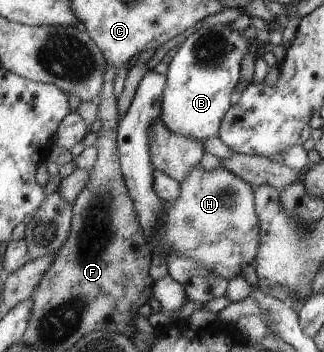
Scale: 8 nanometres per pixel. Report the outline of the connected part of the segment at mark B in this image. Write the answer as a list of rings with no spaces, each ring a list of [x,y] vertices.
[[[229,24],[202,27],[169,55],[160,119],[172,133],[199,140],[219,136],[224,116],[235,101],[239,66],[247,53],[242,34],[243,30],[232,30]]]

